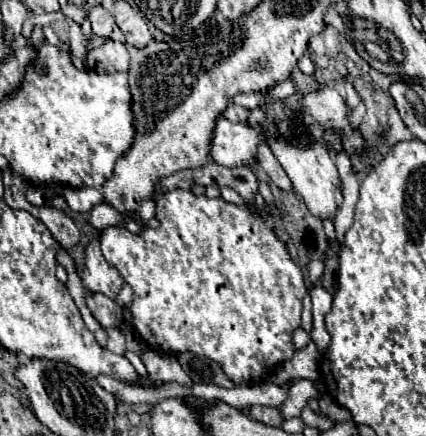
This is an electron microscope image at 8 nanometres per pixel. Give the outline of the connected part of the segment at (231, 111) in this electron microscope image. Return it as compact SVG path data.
M228 105L228 109L222 115L232 123L244 123L246 117L248 117L248 109L238 107L238 105Z

